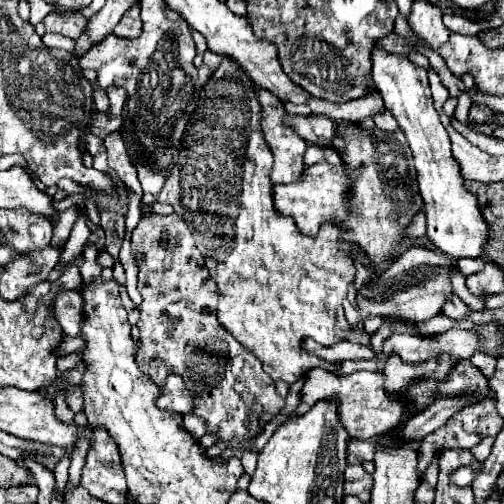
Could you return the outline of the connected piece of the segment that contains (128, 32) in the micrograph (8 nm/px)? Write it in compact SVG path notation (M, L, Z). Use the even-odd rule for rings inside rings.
M132 6L122 20L118 22L118 26L112 30L116 36L122 38L138 38L142 34L142 20L140 20L140 6Z

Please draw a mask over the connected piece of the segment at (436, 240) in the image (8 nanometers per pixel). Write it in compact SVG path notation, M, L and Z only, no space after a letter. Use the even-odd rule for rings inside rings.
M374 46L372 50L372 80L392 116L398 120L402 132L408 138L414 166L418 172L418 188L424 200L424 210L428 218L426 236L432 244L450 254L452 258L478 258L484 254L482 244L488 240L488 226L480 214L476 196L464 188L464 178L460 178L460 168L450 152L450 138L440 122L430 94L426 70L414 66L408 58L388 54Z

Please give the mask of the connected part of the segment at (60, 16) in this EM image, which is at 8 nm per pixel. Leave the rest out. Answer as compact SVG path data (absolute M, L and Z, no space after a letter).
M50 12L44 18L44 26L46 26L46 32L62 34L62 36L76 40L80 38L80 34L84 34L86 22L76 22L70 12Z

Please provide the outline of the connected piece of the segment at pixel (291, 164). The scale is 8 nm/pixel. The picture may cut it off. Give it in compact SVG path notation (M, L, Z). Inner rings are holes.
M260 90L258 100L262 104L262 130L264 138L274 154L274 168L272 168L272 180L274 184L292 184L300 180L300 174L304 174L304 152L308 144L304 138L296 134L296 130L290 130L290 126L284 126L284 102L272 94L270 90Z

